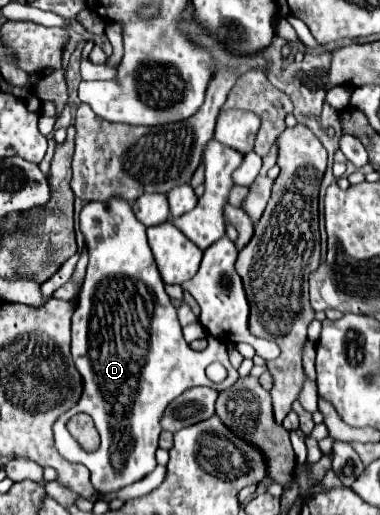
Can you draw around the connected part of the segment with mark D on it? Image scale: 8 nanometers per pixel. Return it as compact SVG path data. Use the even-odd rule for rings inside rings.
M111 199L107 203L99 203L99 201L87 203L81 211L81 231L83 231L85 243L89 247L89 265L87 265L85 283L75 301L71 355L73 355L75 367L83 379L83 393L81 393L79 403L55 421L53 433L55 433L55 449L59 451L59 455L71 463L83 463L91 471L93 489L101 495L109 495L109 493L115 493L115 491L143 479L147 473L151 473L155 469L155 465L157 465L155 451L157 451L157 441L159 441L159 433L161 433L159 419L163 415L163 409L175 397L179 397L185 389L199 387L199 385L211 387L215 391L223 391L239 379L239 373L229 363L227 347L223 341L208 335L206 349L193 351L187 345L187 341L183 339L175 307L173 307L169 295L165 293L163 279L159 275L151 247L147 243L145 225L141 225L137 221L137 217L127 201ZM213 361L223 363L229 371L229 375L223 383L211 383L205 375L207 365L211 365ZM79 411L93 417L95 427L101 435L99 449L91 451L91 453L83 451L65 429L65 423L69 421L69 417L73 417Z

